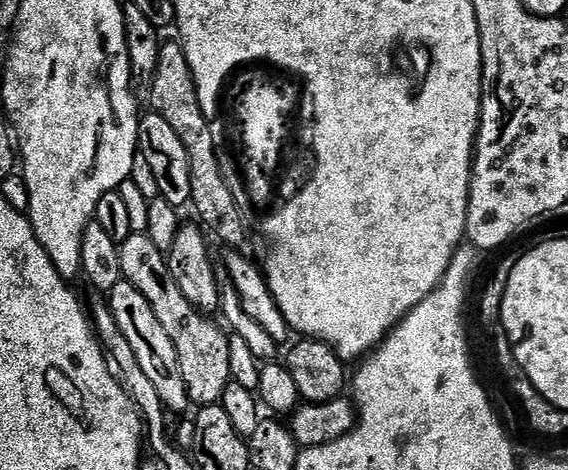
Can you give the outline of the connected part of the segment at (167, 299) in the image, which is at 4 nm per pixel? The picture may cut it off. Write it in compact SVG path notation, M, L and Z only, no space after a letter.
M132 233L128 239L119 244L121 269L126 282L133 284L139 292L153 305L157 321L165 325L165 333L173 340L177 349L179 364L187 382L187 398L199 407L218 404L223 398L225 389L233 381L229 365L228 332L214 323L210 314L204 314L190 303L181 293L181 288L173 279L167 264L165 252L154 245L146 233Z

